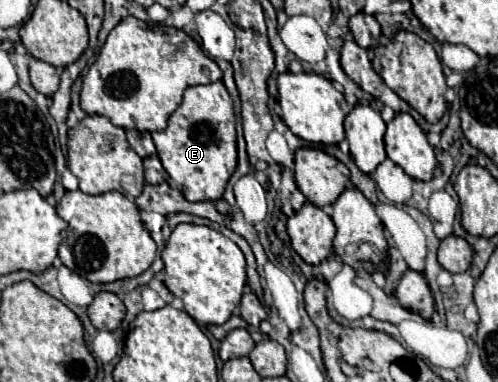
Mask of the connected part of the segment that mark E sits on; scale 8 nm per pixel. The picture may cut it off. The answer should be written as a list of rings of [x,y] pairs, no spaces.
[[[223,82],[187,88],[183,102],[169,118],[167,130],[151,136],[163,168],[189,202],[215,202],[223,196],[227,180],[237,166],[233,100]]]

